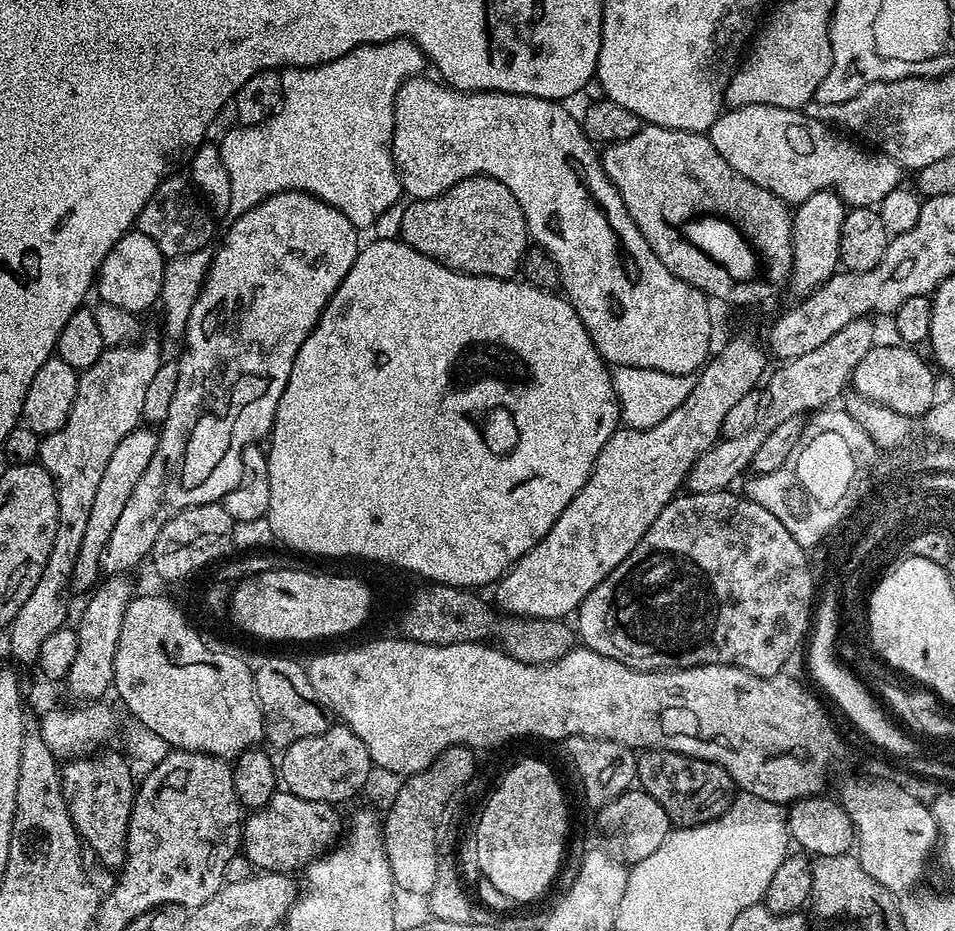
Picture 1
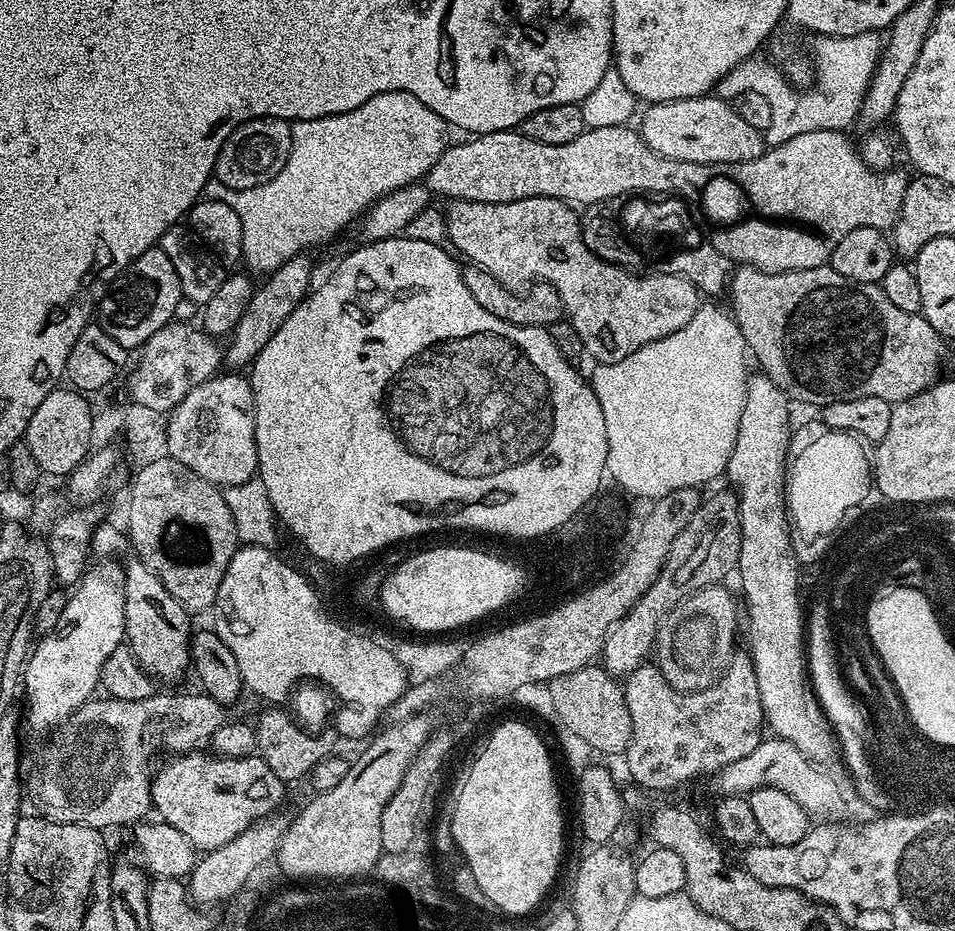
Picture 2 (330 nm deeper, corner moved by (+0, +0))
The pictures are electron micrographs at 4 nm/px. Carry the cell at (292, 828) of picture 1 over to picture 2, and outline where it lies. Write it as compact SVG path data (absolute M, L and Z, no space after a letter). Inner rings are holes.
M193 750L171 757L169 764L164 764L155 769L151 777L152 808L157 812L159 819L165 824L174 826L174 830L186 834L186 838L201 853L218 850L218 846L226 846L242 830L249 828L257 820L273 815L276 808L284 800L285 781L279 780L266 766L266 762L259 754L251 756L217 756L204 750Z

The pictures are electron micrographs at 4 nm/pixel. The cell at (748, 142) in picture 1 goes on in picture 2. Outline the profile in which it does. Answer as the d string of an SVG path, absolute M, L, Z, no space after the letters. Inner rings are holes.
M715 94L648 104L644 117L643 112L639 117L638 131L650 150L666 158L703 164L750 162L766 151L764 133L732 108L735 107L729 101Z

